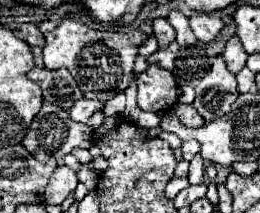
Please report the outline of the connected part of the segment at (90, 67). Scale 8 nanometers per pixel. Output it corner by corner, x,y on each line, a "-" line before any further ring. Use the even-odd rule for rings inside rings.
62,19
62,23
46,33
44,47
44,65
48,69
66,67
72,77
78,81
86,99
108,101
108,91
120,93
124,91
134,77
134,59
138,55
138,47
146,41
142,31
132,31
132,35
118,35
114,31
94,31
78,19

